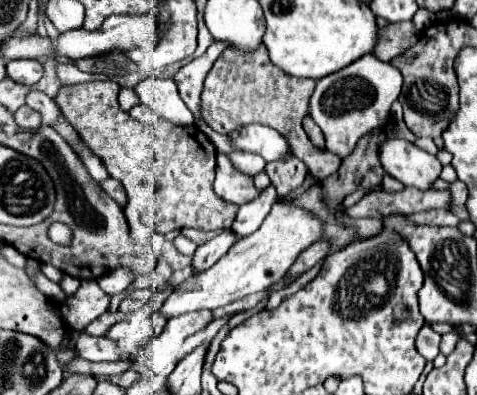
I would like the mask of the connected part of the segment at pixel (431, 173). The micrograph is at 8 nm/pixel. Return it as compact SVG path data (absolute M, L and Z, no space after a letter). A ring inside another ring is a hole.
M385 140L379 152L381 164L387 174L397 178L405 186L413 186L419 190L431 190L443 168L433 154L419 150L407 140Z

